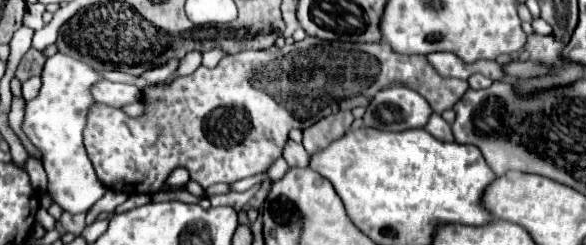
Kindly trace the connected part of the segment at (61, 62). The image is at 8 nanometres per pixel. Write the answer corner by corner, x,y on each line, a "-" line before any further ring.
59,52
45,62
41,78
41,94
35,100
27,102
23,130
29,140
43,152
43,166
47,168
49,176
49,194
53,196
55,204
71,214
87,212
107,192
107,188
95,176
95,170
83,146
85,114
93,104
89,86
101,80
101,76
85,62

